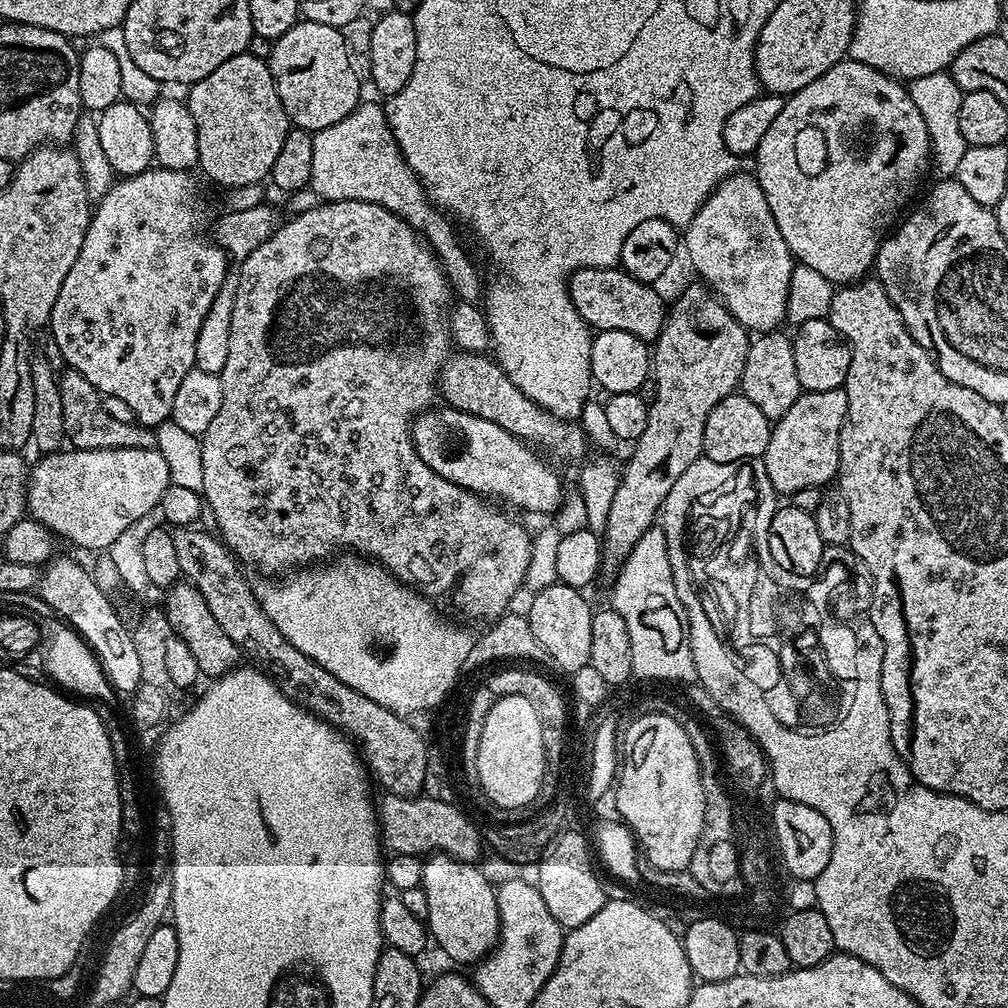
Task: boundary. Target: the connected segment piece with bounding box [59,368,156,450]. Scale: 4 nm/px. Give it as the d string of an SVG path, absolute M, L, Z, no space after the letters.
M68 368L59 377L62 394L62 414L64 415L64 434L73 449L118 450L119 448L155 448L156 433L151 427L139 422L128 425L108 413L105 397L78 370Z

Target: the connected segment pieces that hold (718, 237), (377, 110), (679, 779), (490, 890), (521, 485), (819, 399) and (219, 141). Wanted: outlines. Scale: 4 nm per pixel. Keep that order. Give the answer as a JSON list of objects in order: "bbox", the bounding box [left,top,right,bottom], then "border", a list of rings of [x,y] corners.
[{"bbox":[682,175,794,334],"border":[[[740,175],[727,176],[708,195],[706,202],[683,229],[682,248],[688,251],[693,270],[701,276],[697,277],[715,293],[742,327],[752,334],[775,332],[781,327],[780,323],[785,323],[788,315],[794,257],[786,246],[786,238],[782,238],[782,230],[778,230],[778,222],[774,222],[774,214],[770,214],[770,202],[766,202],[766,194],[762,194],[762,186],[755,175]]]},{"bbox":[310,102,481,302],"border":[[[361,102],[350,114],[346,114],[346,118],[342,118],[342,122],[334,122],[334,126],[326,126],[326,130],[315,133],[312,141],[314,142],[314,159],[313,168],[310,170],[310,188],[320,195],[319,199],[324,202],[334,200],[357,200],[358,202],[370,202],[382,206],[386,210],[390,210],[400,219],[407,222],[417,234],[421,236],[430,245],[432,253],[439,260],[441,268],[444,270],[445,276],[448,277],[451,289],[461,296],[461,301],[472,302],[477,298],[476,294],[481,293],[480,278],[476,274],[475,268],[472,266],[471,260],[464,253],[464,248],[460,245],[456,238],[455,232],[452,230],[452,223],[441,211],[438,211],[428,196],[424,193],[420,180],[410,170],[410,166],[404,160],[404,156],[400,153],[398,142],[394,138],[394,134],[388,125],[388,119],[384,113],[383,107],[378,103],[367,104]]]},{"bbox":[614,710,706,871],"border":[[[648,710],[645,719],[633,719],[629,723],[628,733],[625,731],[622,736],[622,763],[618,768],[619,779],[614,784],[614,803],[620,811],[619,819],[631,829],[637,845],[649,862],[658,871],[682,871],[691,865],[698,838],[702,834],[706,798],[698,758],[690,737],[671,715],[664,720],[667,715],[668,712],[664,710]]]},{"bbox":[424,854,500,965],"border":[[[432,854],[424,860],[424,882],[426,902],[430,906],[426,921],[431,939],[449,956],[460,964],[475,965],[484,959],[496,946],[500,938],[500,915],[496,901],[496,888],[482,873],[475,863],[466,860],[455,860],[452,856]]]},{"bbox":[411,406,564,512],"border":[[[447,406],[438,408],[421,412],[411,423],[416,453],[434,474],[473,494],[501,496],[528,512],[552,512],[559,506],[564,492],[555,470],[539,460],[525,441],[486,418]]]},{"bbox":[763,388,848,494],"border":[[[843,388],[801,391],[782,419],[772,425],[770,442],[763,454],[766,472],[778,494],[807,488],[823,489],[837,479],[840,470],[840,435],[848,413],[848,396]]]},{"bbox":[186,51,290,190],"border":[[[247,51],[222,62],[222,66],[214,70],[214,74],[206,74],[206,78],[187,89],[186,103],[198,130],[199,171],[204,171],[214,183],[221,184],[225,190],[267,181],[272,175],[274,160],[282,151],[282,142],[286,142],[290,127],[286,110],[278,98],[276,83],[268,69],[267,59],[260,57],[259,60],[252,55],[251,51]]]}]

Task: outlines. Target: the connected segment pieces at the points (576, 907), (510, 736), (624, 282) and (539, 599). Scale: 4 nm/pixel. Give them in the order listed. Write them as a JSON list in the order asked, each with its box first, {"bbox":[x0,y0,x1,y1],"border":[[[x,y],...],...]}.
[{"bbox":[534,830,606,930],"border":[[[564,830],[544,853],[535,869],[534,883],[542,894],[542,902],[546,902],[546,910],[554,914],[554,918],[565,930],[582,926],[582,922],[590,922],[590,918],[594,918],[594,914],[598,914],[598,910],[602,910],[606,903],[604,888],[596,877],[596,868],[592,862],[594,863],[594,852],[589,837],[584,837],[580,832]]]},{"bbox":[474,697,540,810],"border":[[[499,697],[493,699],[490,712],[486,715],[485,726],[478,733],[474,744],[477,760],[477,778],[480,780],[480,792],[492,806],[504,806],[507,810],[524,810],[524,800],[536,792],[536,784],[540,784],[540,728],[536,728],[536,716],[532,708],[518,698]]]},{"bbox":[568,267,666,342],"border":[[[619,267],[580,268],[568,277],[568,294],[589,329],[626,330],[645,342],[655,341],[664,328],[666,304],[651,283],[634,278]]]},{"bbox":[526,583,593,674],"border":[[[562,583],[546,586],[531,597],[532,605],[526,610],[526,617],[537,638],[539,646],[556,663],[561,673],[571,674],[590,665],[590,622],[593,605],[588,605],[585,593]]]}]

